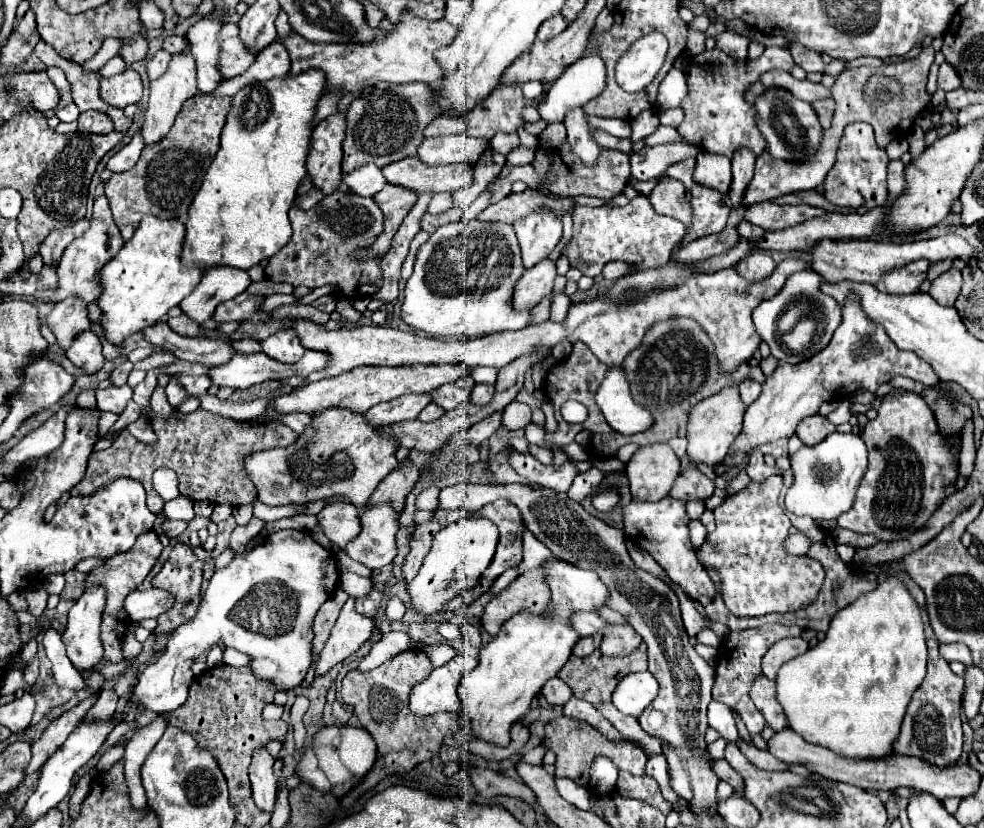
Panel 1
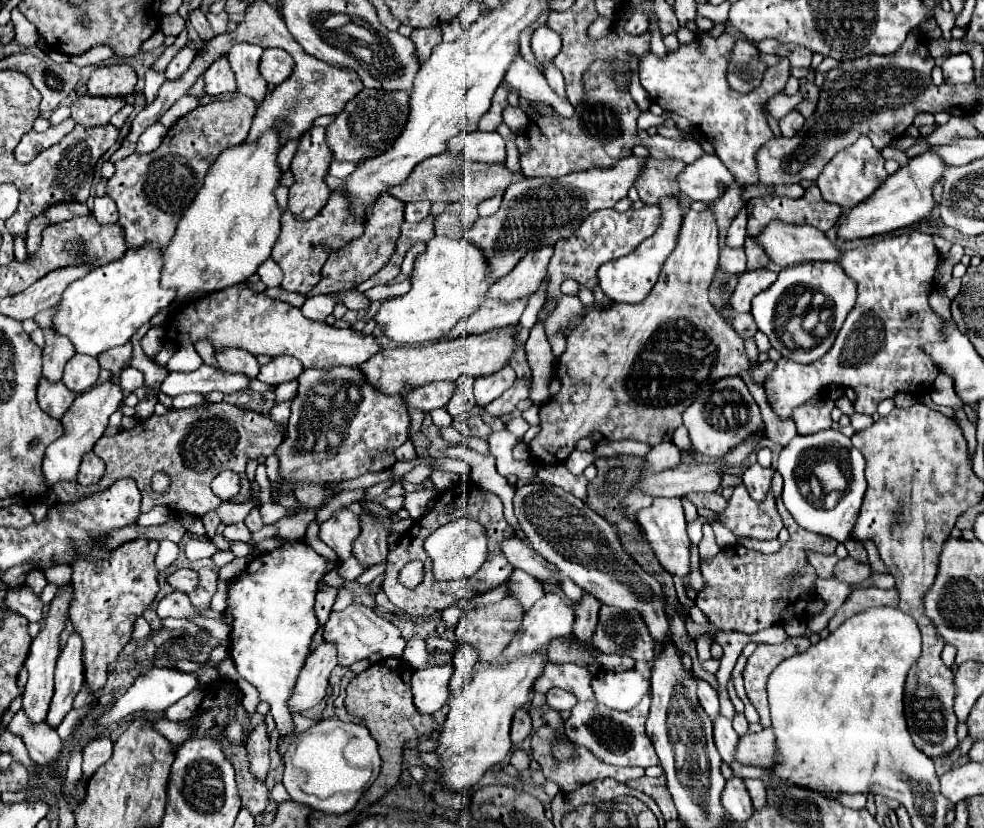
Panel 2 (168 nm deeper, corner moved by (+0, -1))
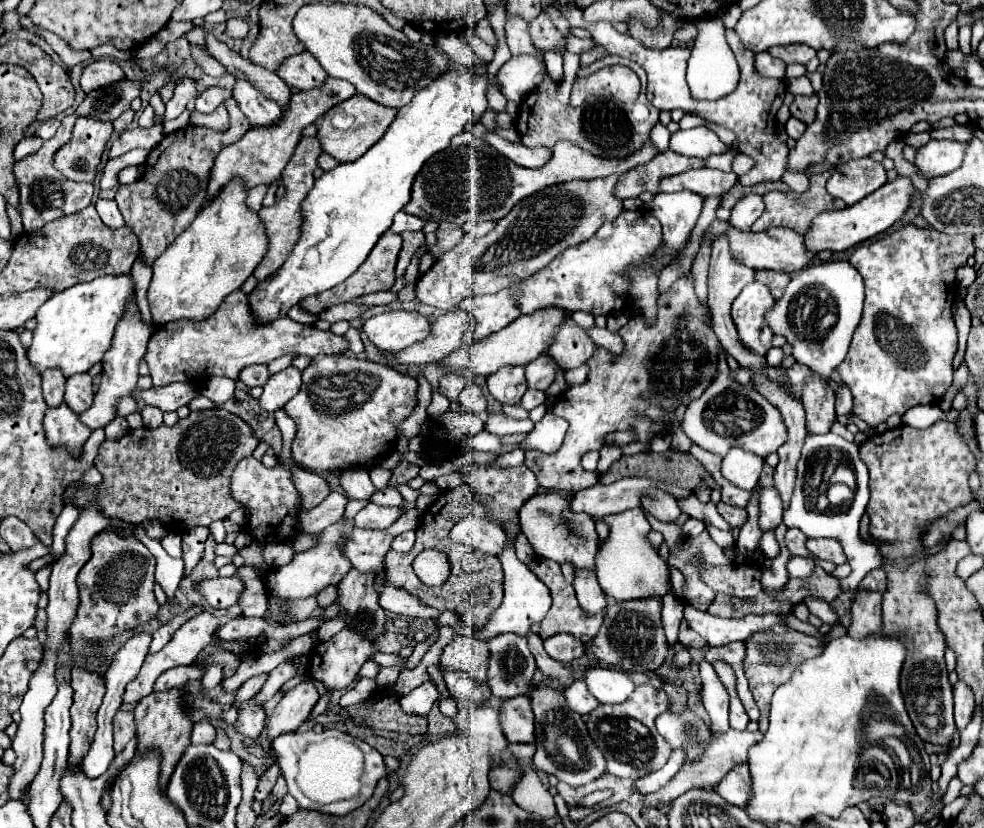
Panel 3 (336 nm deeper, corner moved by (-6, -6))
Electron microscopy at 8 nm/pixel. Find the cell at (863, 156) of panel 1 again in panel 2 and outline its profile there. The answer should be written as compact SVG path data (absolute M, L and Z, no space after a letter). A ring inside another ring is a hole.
M859 135L857 141L843 151L839 151L823 169L823 173L817 179L817 187L821 189L821 195L829 203L837 203L843 209L853 209L859 203L863 203L867 197L871 197L879 185L887 179L887 171L883 167L885 159L883 155L871 145L867 135Z

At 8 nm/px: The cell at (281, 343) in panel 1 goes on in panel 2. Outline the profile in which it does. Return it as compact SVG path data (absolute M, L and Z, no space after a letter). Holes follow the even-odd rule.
M279 355L261 367L257 379L279 385L283 381L299 377L301 373L303 373L303 363L299 363L299 359L295 359L293 355Z

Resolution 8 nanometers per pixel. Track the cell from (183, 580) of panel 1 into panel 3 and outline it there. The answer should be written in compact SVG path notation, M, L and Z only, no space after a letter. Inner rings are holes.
M239 576L201 582L201 594L215 608L227 608L237 604L241 592L243 592L243 580Z

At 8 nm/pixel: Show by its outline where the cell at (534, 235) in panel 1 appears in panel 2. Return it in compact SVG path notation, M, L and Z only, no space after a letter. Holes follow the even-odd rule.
M553 245L535 247L535 249L527 251L527 255L515 265L515 269L511 273L507 273L505 277L497 279L491 285L489 297L501 299L501 301L513 301L523 295L535 293L547 273L551 255L553 255Z

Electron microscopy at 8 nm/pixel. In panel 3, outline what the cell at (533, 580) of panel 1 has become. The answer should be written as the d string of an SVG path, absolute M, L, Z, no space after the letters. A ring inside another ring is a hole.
M457 636L445 646L439 658L439 668L467 672L475 684L485 684L487 660L489 660L489 648L485 640L473 636Z

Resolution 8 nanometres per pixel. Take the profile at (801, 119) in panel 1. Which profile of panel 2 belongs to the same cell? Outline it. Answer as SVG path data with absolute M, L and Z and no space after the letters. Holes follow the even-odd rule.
M791 111L787 113L783 119L779 119L779 129L781 129L781 135L783 137L795 137L799 133L799 129L803 127L805 123L805 117L797 111Z

